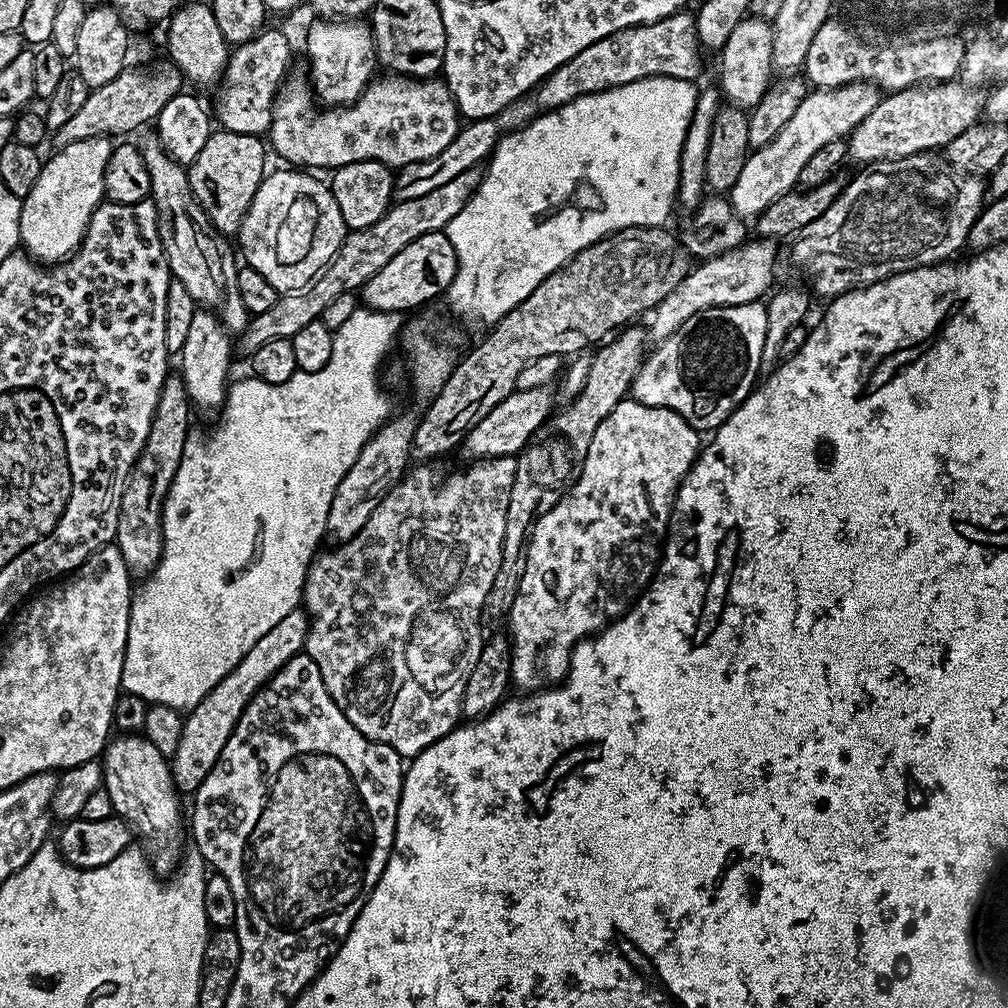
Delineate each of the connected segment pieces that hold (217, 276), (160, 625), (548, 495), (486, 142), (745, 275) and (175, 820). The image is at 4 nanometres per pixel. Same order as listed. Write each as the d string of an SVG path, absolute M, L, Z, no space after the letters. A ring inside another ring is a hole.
M158 142L143 145L142 151L146 170L150 170L150 199L158 214L160 241L166 250L166 258L174 279L186 286L190 298L194 298L197 305L215 312L221 325L229 333L243 332L248 325L250 314L238 294L238 256L234 248L232 253L232 248L228 245L231 244L229 237L222 236L208 221L207 214L190 190L190 178L185 165L170 158L168 151Z
M357 306L354 314L350 314L350 319L342 322L340 328L334 332L334 350L330 354L330 362L326 362L326 366L322 366L322 370L314 370L313 372L296 371L292 377L281 384L271 384L270 382L262 382L255 378L247 378L248 380L240 380L231 385L227 389L224 403L219 409L220 421L216 424L216 429L209 436L199 436L196 430L189 431L188 441L182 450L182 462L178 462L178 474L174 474L174 482L170 486L170 490L164 499L164 509L162 510L162 538L164 545L162 546L162 554L158 566L152 572L151 576L143 581L144 584L139 589L135 589L132 596L132 608L129 610L129 632L128 641L125 646L125 660L122 662L122 674L120 687L127 695L137 696L143 700L147 700L152 704L168 704L170 707L177 710L187 710L198 706L198 702L202 702L202 698L206 698L206 694L210 694L210 690L214 690L214 686L218 686L218 682L222 682L222 678L226 678L226 674L230 670L234 670L234 666L238 666L238 662L242 662L242 658L250 650L250 646L254 642L258 642L258 638L262 638L262 634L274 627L277 620L281 620L286 612L295 612L301 607L302 597L304 595L304 583L308 577L308 568L312 564L314 557L317 555L318 549L321 547L320 539L326 536L328 532L328 515L330 514L330 502L334 502L334 494L338 490L338 482L342 482L342 478L346 478L346 470L350 470L350 466L354 466L354 462L358 462L358 454L362 454L362 446L366 446L366 442L372 437L373 432L388 423L393 415L394 409L388 401L388 396L384 392L380 392L380 363L388 356L388 351L392 348L392 343L397 343L398 337L402 332L401 317L395 312L379 312L367 306Z
M637 326L617 331L607 342L601 343L596 357L588 363L586 382L573 400L567 401L560 413L549 415L548 421L529 440L524 451L516 456L514 486L510 490L510 502L506 510L506 538L502 546L502 566L494 577L494 586L484 603L483 615L492 620L507 617L518 586L522 582L522 570L526 570L524 554L533 524L549 512L571 488L580 467L584 465L586 450L590 450L590 438L594 430L622 402L632 390L632 383L640 373L640 365L646 350L644 332Z
M521 98L515 100L510 106L506 106L501 112L490 120L469 120L461 127L460 133L434 158L426 158L422 162L407 164L395 173L392 182L392 195L397 201L410 198L422 198L422 194L430 194L430 190L438 190L438 186L458 178L462 170L470 170L483 165L491 157L492 149L500 141L502 130L515 130L523 128L529 120L533 119L531 99Z
M752 238L726 254L699 261L692 271L684 275L682 282L678 282L678 286L674 286L674 290L670 290L670 294L666 294L666 298L662 298L660 305L654 309L651 319L653 318L652 332L656 335L655 339L657 341L666 339L675 328L682 326L682 322L686 322L686 318L702 310L757 303L773 287L776 248L778 248L777 241Z
M120 734L117 737L117 740L116 737L109 739L102 753L102 786L110 794L112 811L125 820L138 840L141 840L139 843L153 872L175 873L186 848L186 820L180 817L182 796L172 780L169 757L159 753L157 747L143 735Z

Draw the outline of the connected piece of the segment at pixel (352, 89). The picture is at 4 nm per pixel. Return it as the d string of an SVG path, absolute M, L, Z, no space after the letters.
M316 18L313 21L308 28L308 64L312 67L310 87L321 105L352 104L372 83L372 71L378 68L372 29L359 19Z

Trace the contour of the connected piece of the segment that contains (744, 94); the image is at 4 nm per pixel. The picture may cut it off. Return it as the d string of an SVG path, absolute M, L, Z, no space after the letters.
M745 18L734 26L734 34L726 38L726 46L718 53L720 59L719 91L733 108L751 110L768 92L774 69L772 67L772 26L767 20Z

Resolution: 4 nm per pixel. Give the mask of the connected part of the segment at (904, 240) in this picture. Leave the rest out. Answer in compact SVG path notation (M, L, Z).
M932 150L919 152L897 160L880 160L867 170L860 170L849 184L841 187L830 210L822 218L814 218L791 241L792 264L812 279L813 293L816 291L823 298L840 296L852 288L863 288L899 272L943 264L967 245L970 230L986 207L985 181L971 174L960 174L955 177L956 184L952 184L949 165L936 156L939 155Z

